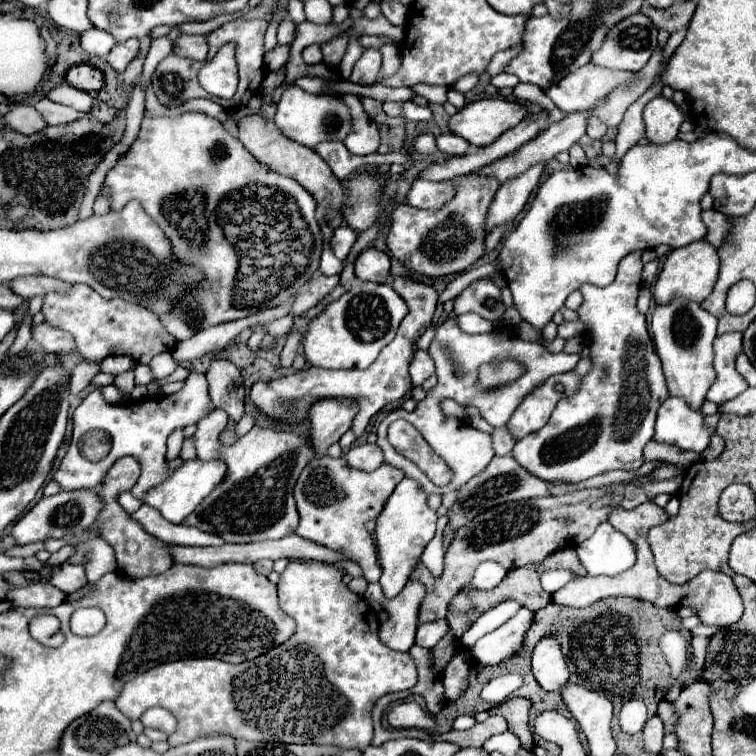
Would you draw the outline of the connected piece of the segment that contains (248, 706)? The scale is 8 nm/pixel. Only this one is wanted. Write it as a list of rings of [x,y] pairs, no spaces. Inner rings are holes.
[[[290,561],[288,567],[284,569],[284,573],[280,575],[278,581],[278,597],[280,597],[280,607],[286,615],[290,615],[294,621],[298,621],[296,633],[280,647],[274,647],[270,653],[264,653],[258,659],[252,661],[244,661],[240,665],[232,665],[232,663],[224,663],[220,659],[214,657],[204,657],[204,659],[182,659],[182,661],[172,661],[172,663],[164,663],[158,667],[152,667],[146,673],[136,675],[132,681],[128,681],[128,685],[124,685],[124,689],[120,691],[120,697],[116,699],[116,707],[132,721],[136,721],[148,707],[164,707],[168,709],[176,721],[178,727],[176,731],[170,735],[170,745],[184,745],[200,735],[232,735],[238,739],[246,739],[246,741],[264,741],[264,743],[316,743],[316,745],[338,745],[342,749],[348,747],[358,747],[360,751],[366,749],[372,741],[372,707],[374,703],[386,695],[386,693],[394,693],[394,691],[404,691],[410,689],[416,683],[416,667],[414,661],[410,659],[408,653],[396,653],[392,649],[388,649],[386,645],[380,643],[378,639],[378,617],[376,611],[364,601],[364,597],[352,593],[344,583],[342,583],[342,571],[336,569],[334,565],[322,563],[322,561]]]

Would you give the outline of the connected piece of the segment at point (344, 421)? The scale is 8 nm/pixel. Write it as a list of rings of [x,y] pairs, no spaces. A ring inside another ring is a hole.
[[[328,397],[328,399],[316,401],[310,409],[310,423],[312,423],[310,443],[312,443],[314,451],[316,453],[326,453],[326,449],[332,443],[336,443],[350,429],[354,415],[356,415],[356,401],[348,401],[346,397]]]

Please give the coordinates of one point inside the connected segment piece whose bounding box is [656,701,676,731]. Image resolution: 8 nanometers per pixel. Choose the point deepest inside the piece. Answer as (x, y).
(665, 709)

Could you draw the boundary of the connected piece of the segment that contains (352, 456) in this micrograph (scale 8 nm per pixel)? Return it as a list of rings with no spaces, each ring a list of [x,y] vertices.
[[[362,443],[362,445],[350,447],[350,451],[346,453],[346,461],[354,469],[374,471],[374,469],[378,469],[382,465],[384,455],[380,453],[380,447],[376,443]]]

